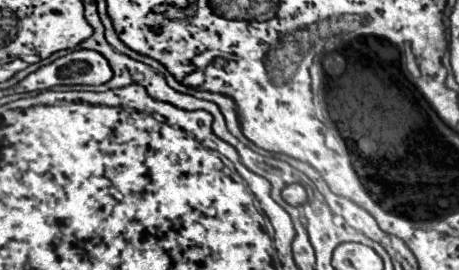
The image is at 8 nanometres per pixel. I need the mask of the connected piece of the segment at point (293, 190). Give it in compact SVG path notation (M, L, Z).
M286 185L282 189L282 199L290 205L302 205L306 203L306 191L302 185Z

